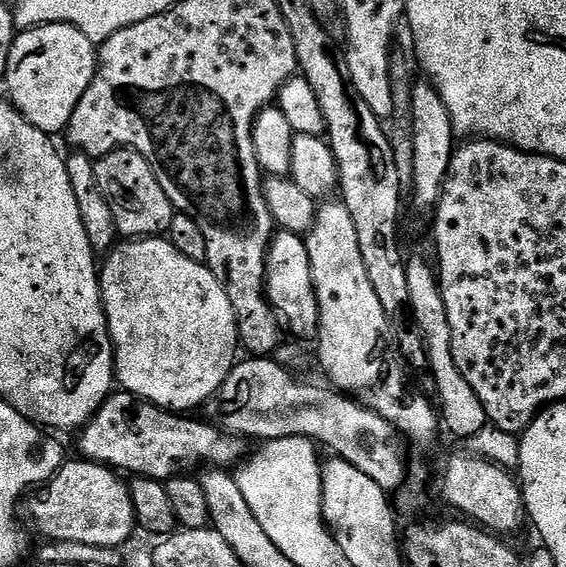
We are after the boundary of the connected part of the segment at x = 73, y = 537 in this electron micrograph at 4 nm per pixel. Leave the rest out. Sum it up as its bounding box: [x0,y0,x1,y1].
[28,461,138,547]

